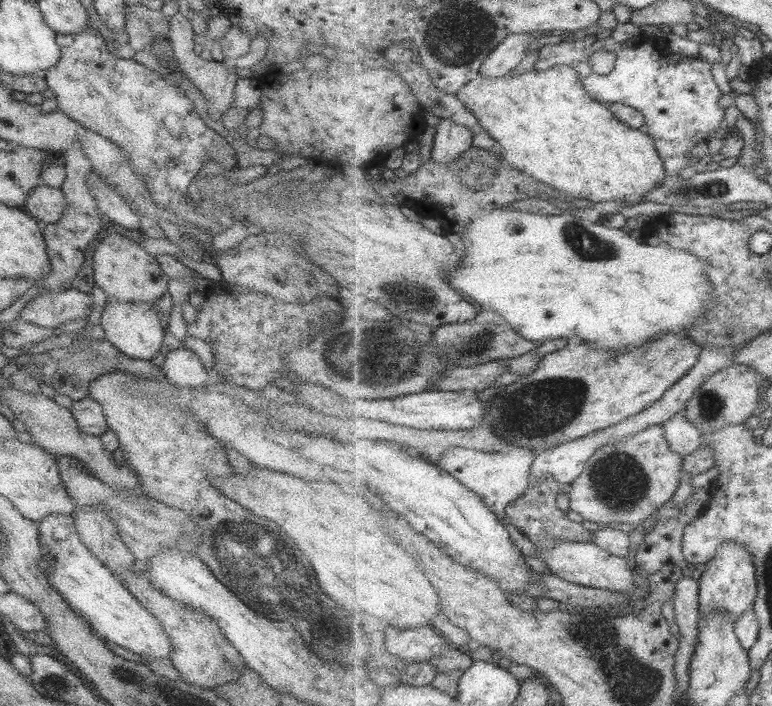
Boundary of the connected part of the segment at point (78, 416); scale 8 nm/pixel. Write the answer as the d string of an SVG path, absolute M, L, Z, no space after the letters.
M89 396L73 401L71 408L69 408L69 413L75 419L81 433L99 437L108 429L105 417L101 413L101 408Z

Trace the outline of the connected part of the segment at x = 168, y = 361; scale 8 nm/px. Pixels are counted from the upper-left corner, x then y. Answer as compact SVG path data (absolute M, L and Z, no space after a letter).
M189 349L167 351L160 368L168 382L174 386L195 388L214 381L209 370L199 362L199 357Z

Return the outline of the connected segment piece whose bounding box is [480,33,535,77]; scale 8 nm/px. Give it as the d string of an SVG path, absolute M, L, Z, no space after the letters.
M511 33L483 63L480 74L488 77L502 77L513 72L513 69L523 62L525 53L528 53L527 50L533 42L535 42L535 36L531 33Z

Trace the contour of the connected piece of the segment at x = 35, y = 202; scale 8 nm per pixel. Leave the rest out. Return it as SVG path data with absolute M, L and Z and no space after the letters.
M43 184L34 186L25 197L21 208L31 215L41 226L53 224L62 217L65 209L65 198L60 188Z

